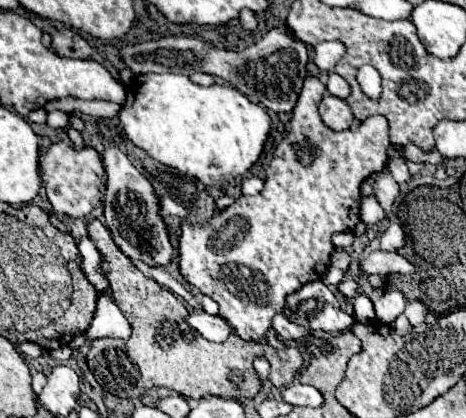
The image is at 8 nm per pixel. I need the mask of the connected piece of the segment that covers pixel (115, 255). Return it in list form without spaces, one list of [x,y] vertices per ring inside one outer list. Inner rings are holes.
[[[94,220],[88,226],[88,236],[94,246],[106,258],[104,270],[108,272],[108,280],[114,288],[116,306],[128,318],[132,326],[130,340],[106,340],[104,356],[108,360],[108,368],[114,374],[116,382],[126,390],[130,398],[142,396],[148,388],[164,386],[186,398],[202,398],[206,394],[222,396],[222,398],[254,398],[260,392],[260,378],[252,366],[254,350],[250,340],[238,338],[236,352],[236,336],[222,344],[206,340],[198,330],[194,330],[188,322],[186,306],[166,288],[162,288],[156,280],[142,274],[114,244],[106,226],[100,220]],[[140,342],[140,350],[138,350]]]

